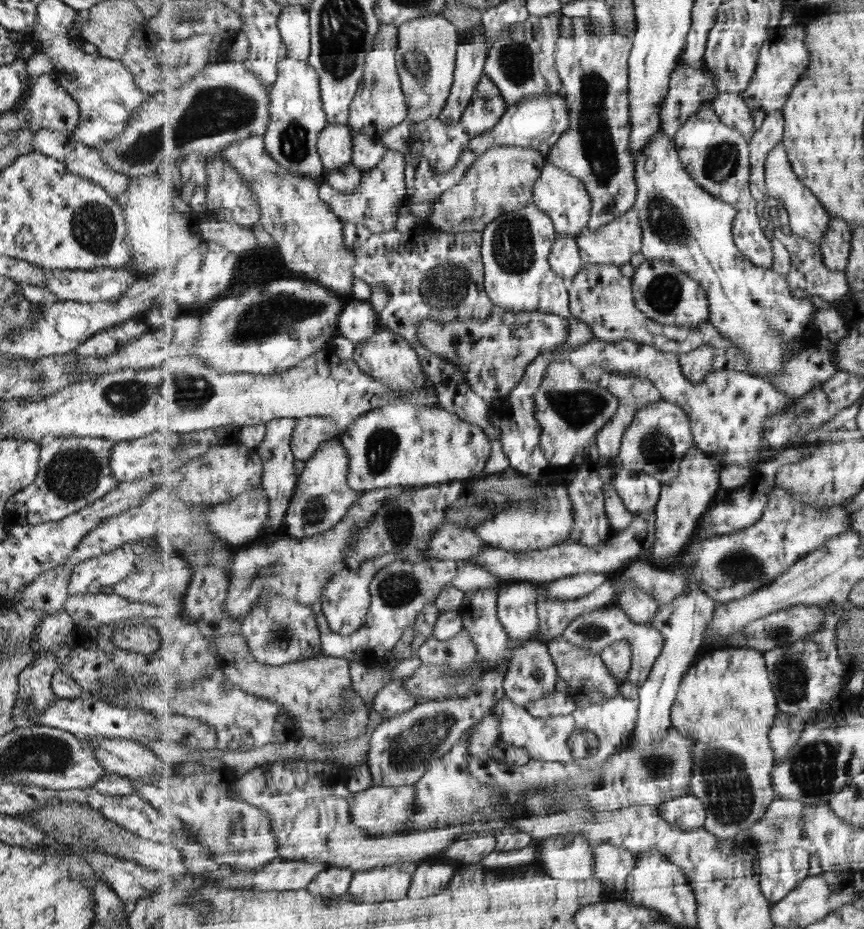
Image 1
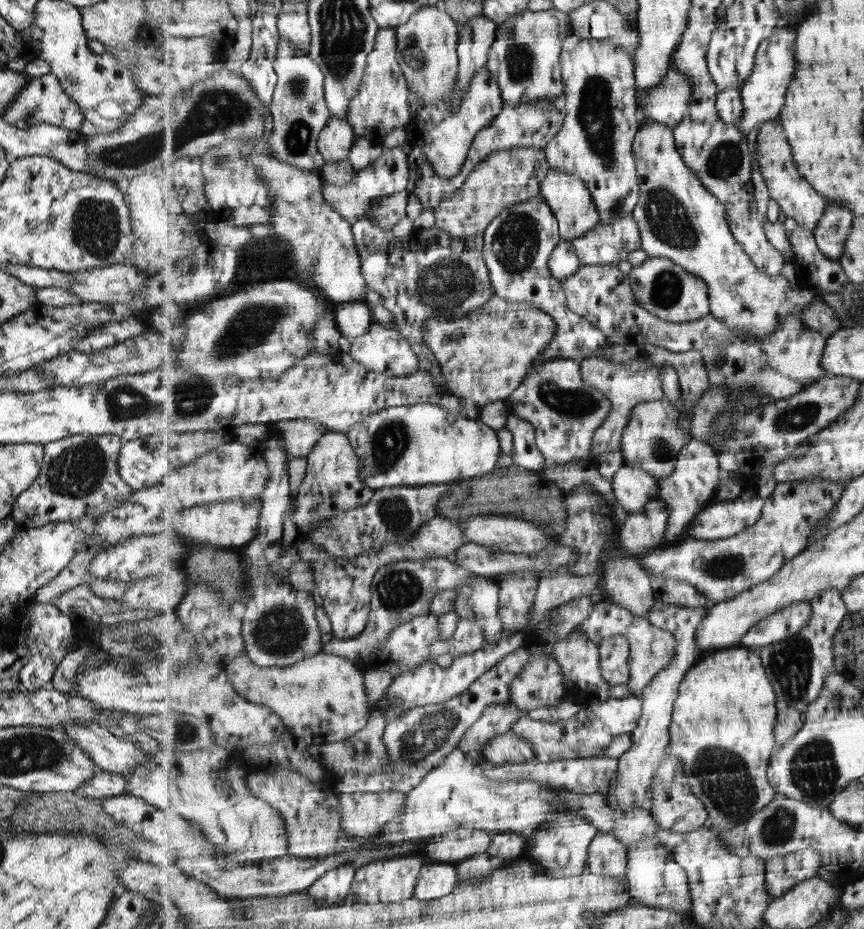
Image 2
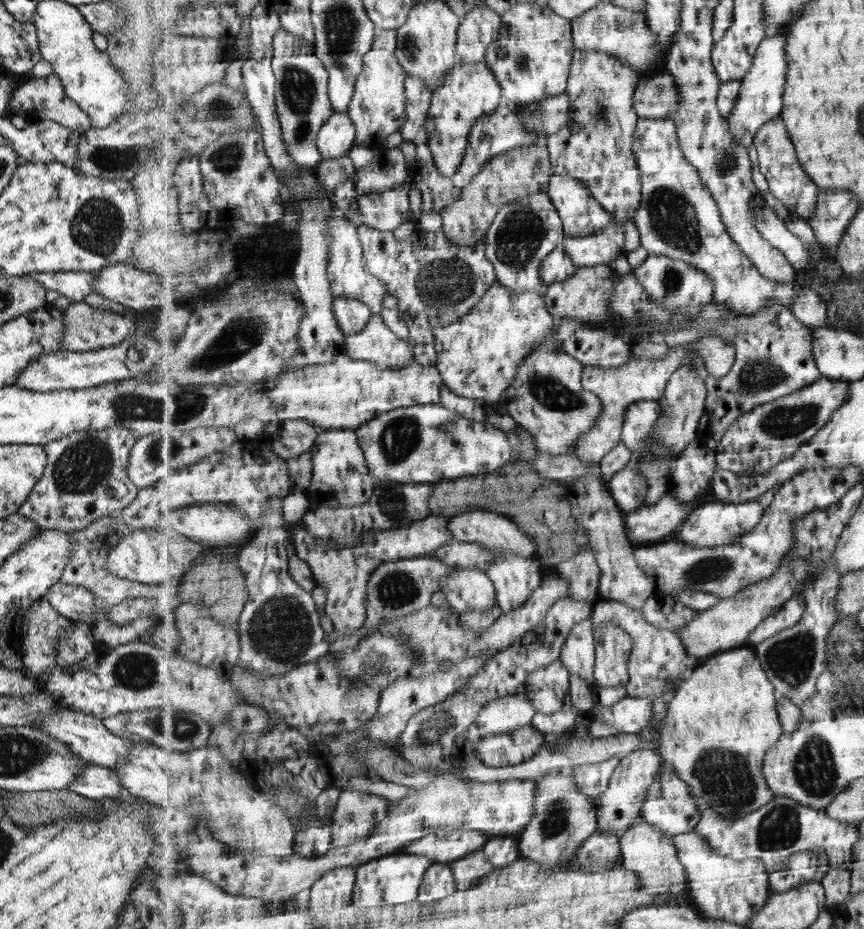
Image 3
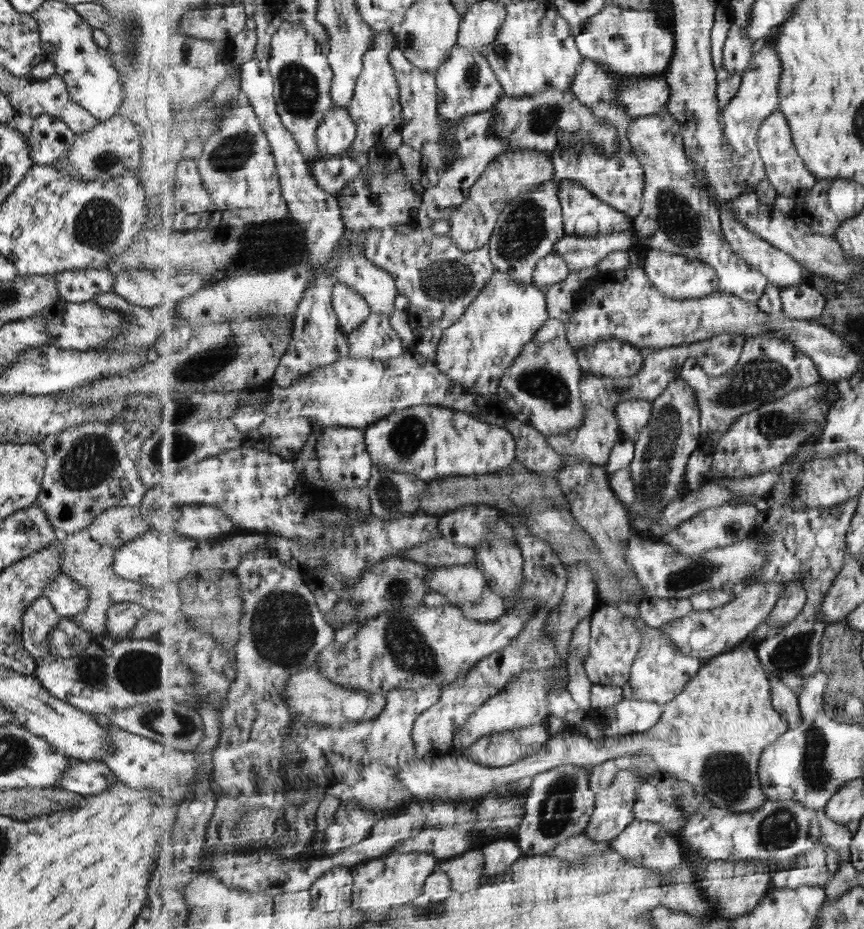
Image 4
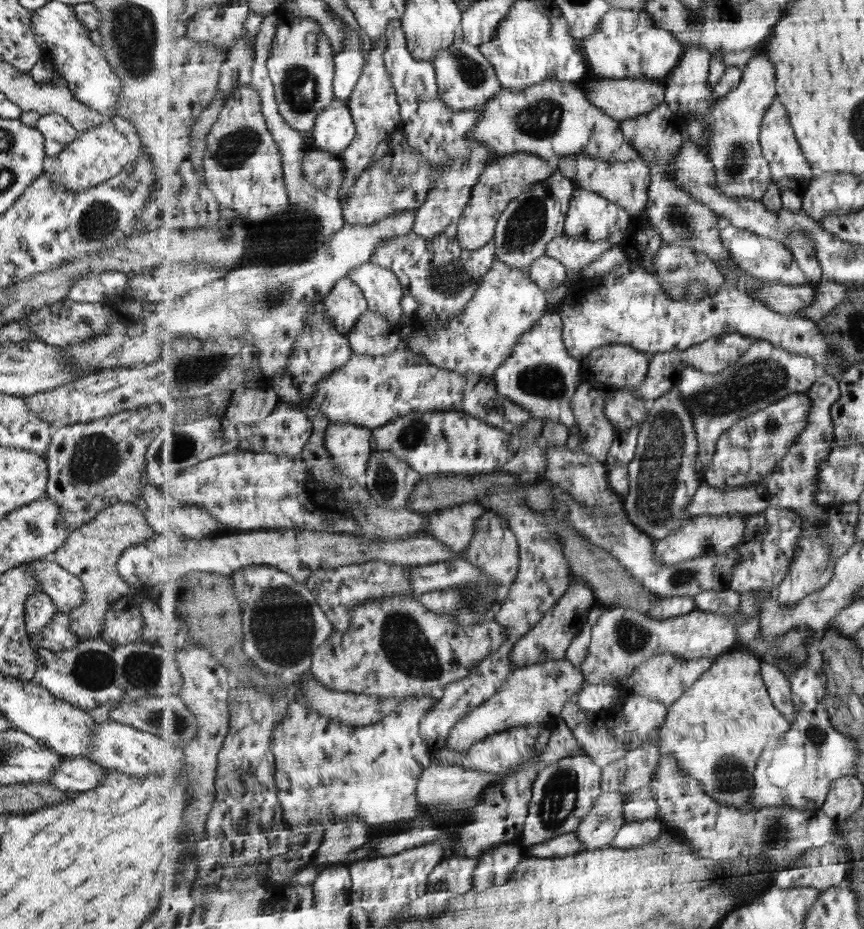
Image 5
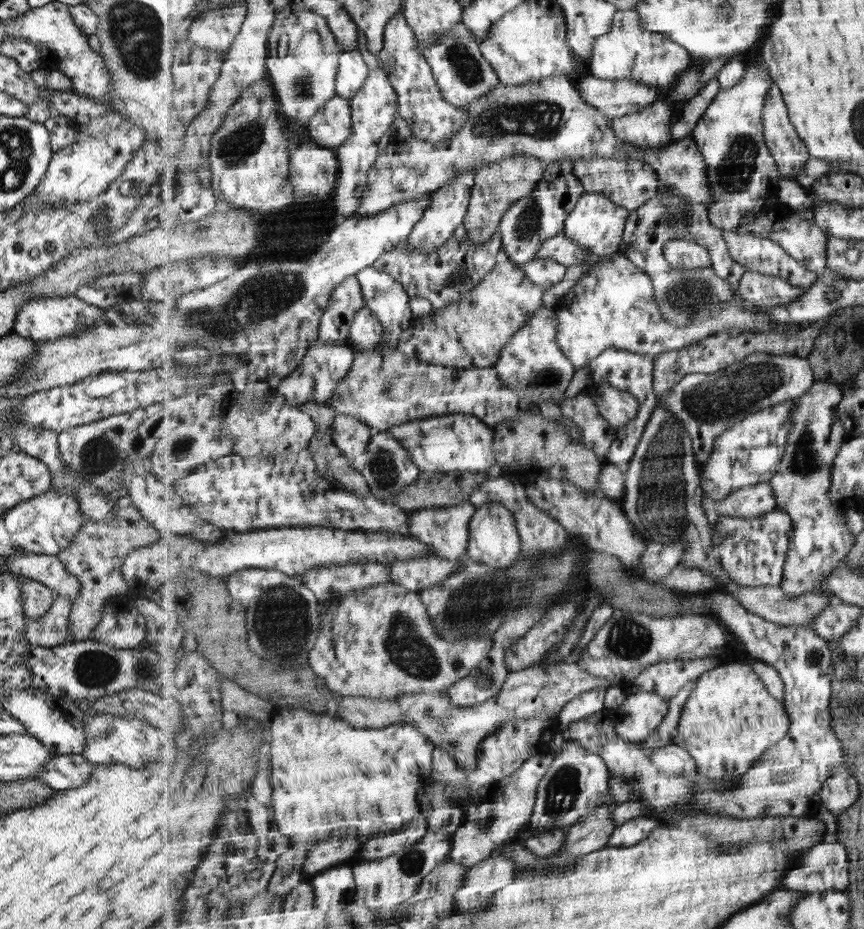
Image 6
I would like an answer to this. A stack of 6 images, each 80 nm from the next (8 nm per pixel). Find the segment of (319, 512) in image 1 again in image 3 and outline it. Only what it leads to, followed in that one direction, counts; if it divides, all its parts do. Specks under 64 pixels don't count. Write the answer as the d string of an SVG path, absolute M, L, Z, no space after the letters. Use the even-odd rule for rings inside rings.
M351 429L321 430L320 437L312 446L313 468L311 483L305 485L309 507L307 512L316 510L323 505L333 508L355 507L366 503L374 493L375 482L371 476L367 459L361 448L357 433Z

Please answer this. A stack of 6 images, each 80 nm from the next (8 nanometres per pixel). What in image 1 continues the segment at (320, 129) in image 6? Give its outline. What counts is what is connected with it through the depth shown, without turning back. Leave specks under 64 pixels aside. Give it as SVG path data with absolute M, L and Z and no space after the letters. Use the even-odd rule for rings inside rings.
M329 124L322 130L318 140L318 151L322 155L326 172L352 163L355 132L349 124L345 126Z

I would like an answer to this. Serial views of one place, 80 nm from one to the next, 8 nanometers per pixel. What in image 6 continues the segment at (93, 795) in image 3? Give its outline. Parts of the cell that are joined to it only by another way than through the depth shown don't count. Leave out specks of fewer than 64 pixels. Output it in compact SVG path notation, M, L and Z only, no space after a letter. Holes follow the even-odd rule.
M53 755L36 778L56 792L83 787L93 771L93 764L79 755Z

